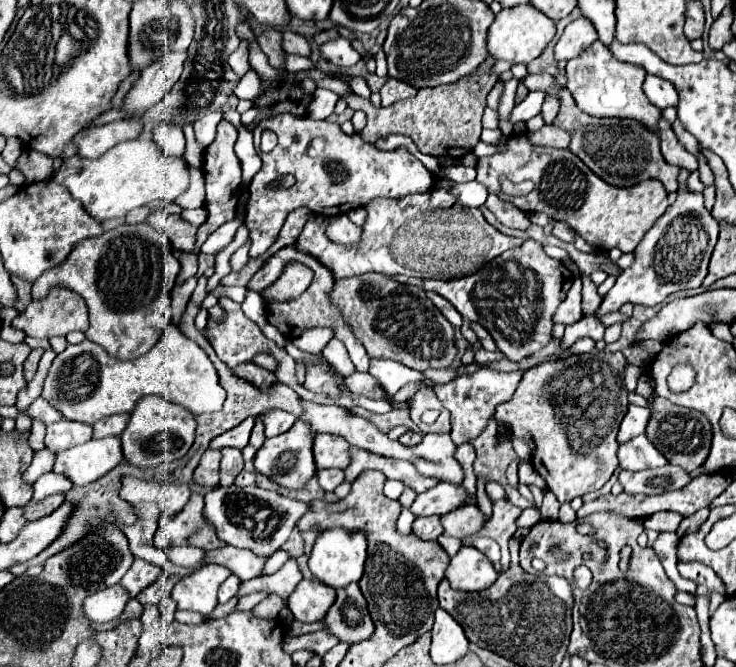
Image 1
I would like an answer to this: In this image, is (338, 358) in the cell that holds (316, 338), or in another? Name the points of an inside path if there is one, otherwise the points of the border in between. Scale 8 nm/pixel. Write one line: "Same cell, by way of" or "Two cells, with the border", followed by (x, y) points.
Two cells, with the border (321, 353), (322, 350), (325, 348), (325, 345), (327, 345), (327, 343), (334, 336)

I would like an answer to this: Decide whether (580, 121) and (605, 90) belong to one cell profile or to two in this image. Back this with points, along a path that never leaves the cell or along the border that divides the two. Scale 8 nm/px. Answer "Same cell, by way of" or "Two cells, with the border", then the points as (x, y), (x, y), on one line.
Two cells, with the border (566, 86), (579, 109), (582, 109), (589, 115), (600, 118), (635, 120), (641, 123), (641, 125), (647, 126)

